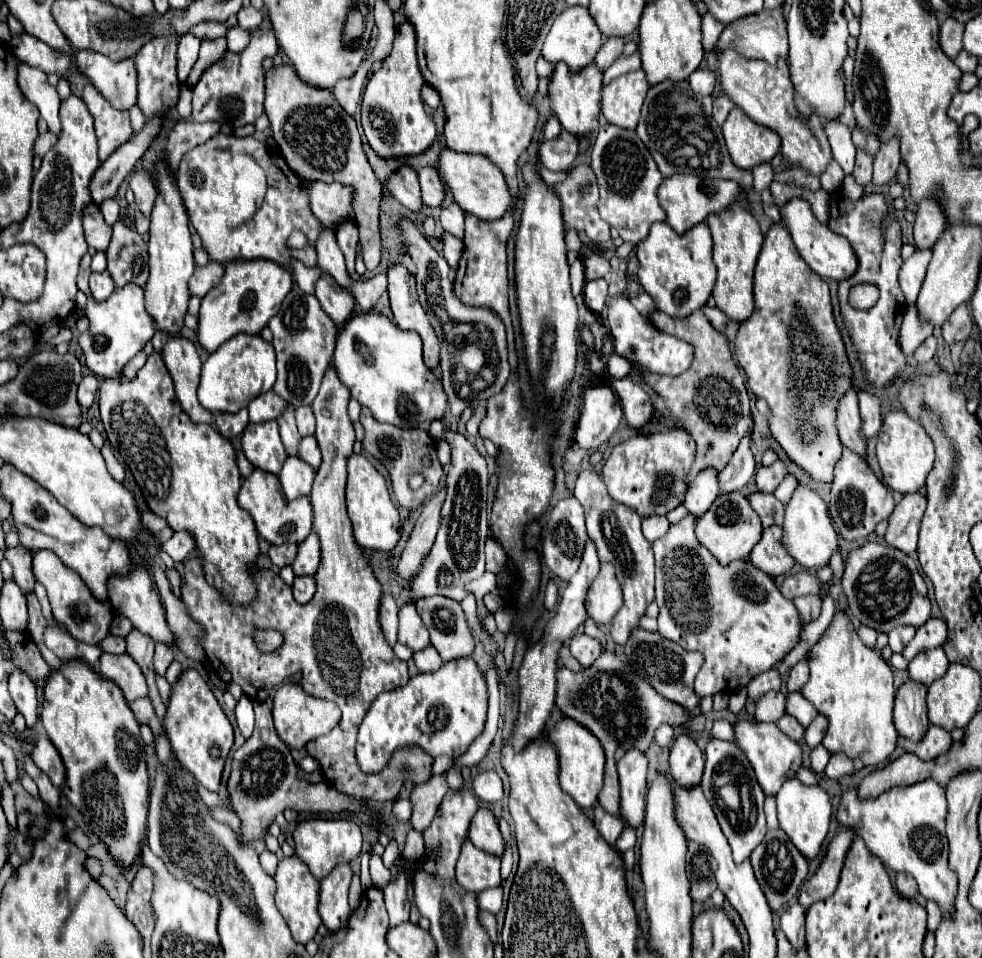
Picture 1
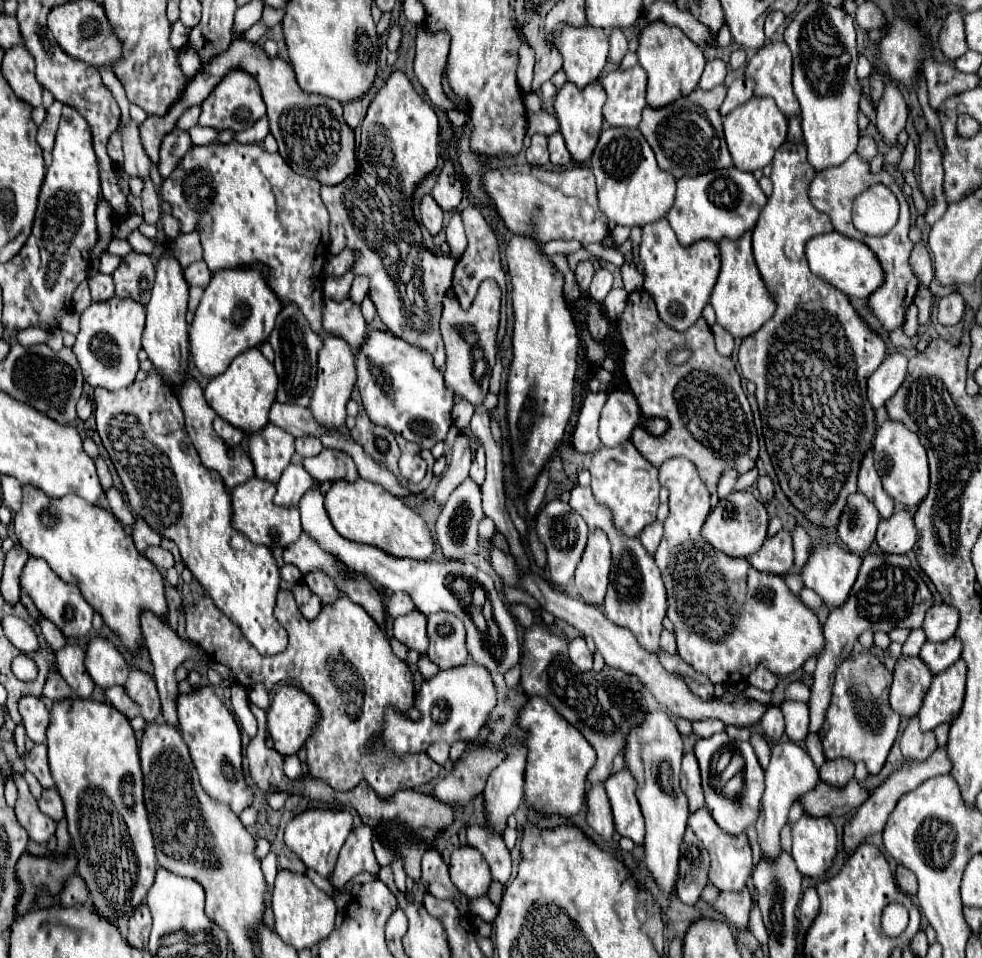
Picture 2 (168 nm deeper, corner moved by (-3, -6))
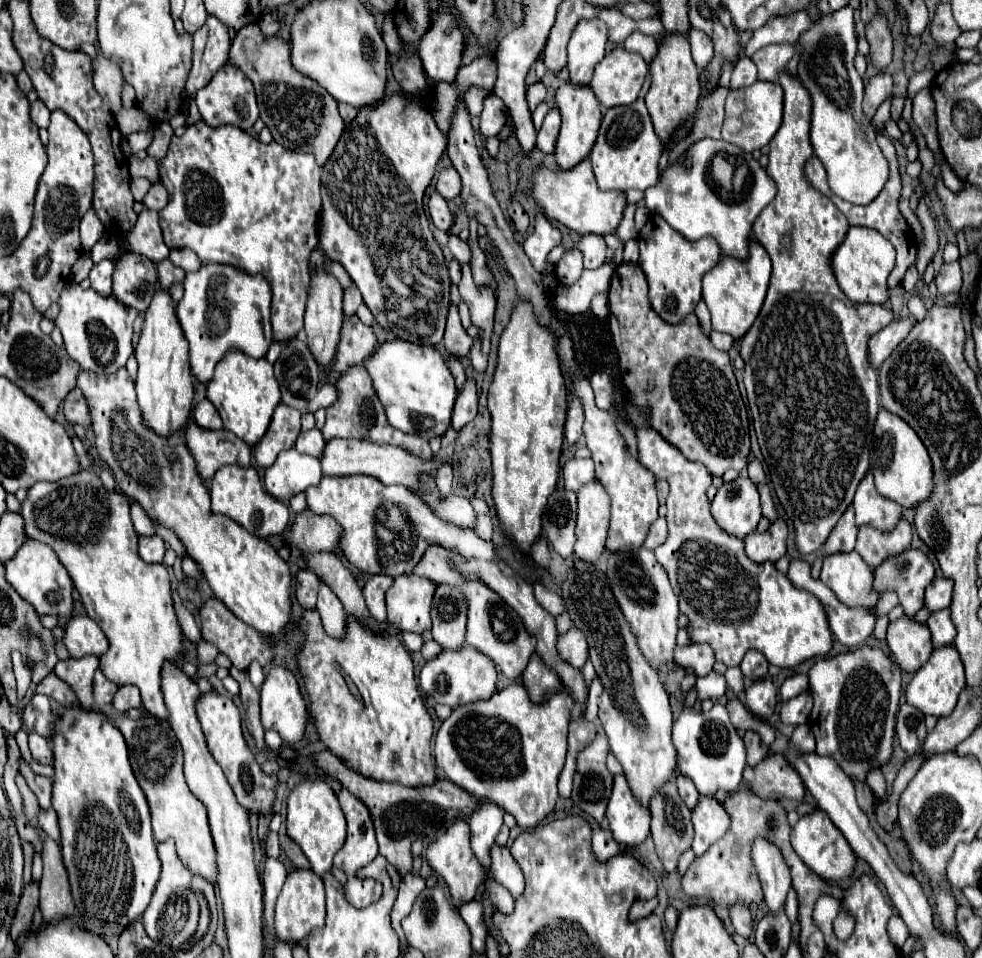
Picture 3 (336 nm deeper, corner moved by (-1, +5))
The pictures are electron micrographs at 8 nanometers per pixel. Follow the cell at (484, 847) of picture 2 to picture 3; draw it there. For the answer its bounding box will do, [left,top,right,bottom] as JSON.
[491,845,525,899]

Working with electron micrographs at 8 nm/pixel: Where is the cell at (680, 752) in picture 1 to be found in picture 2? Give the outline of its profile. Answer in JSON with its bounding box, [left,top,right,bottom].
[681,754,703,812]

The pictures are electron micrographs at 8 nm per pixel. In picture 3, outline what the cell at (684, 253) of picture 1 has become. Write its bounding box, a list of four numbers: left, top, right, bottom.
[637,213,721,325]

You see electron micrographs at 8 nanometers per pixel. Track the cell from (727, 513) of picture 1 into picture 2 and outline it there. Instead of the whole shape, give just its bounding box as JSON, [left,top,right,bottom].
[703,492,769,558]

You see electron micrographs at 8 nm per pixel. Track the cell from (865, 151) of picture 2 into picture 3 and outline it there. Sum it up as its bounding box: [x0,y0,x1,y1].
[863,71,893,117]

